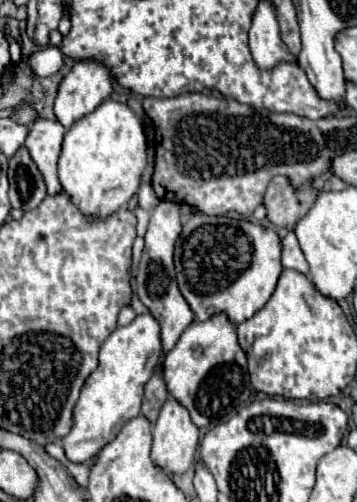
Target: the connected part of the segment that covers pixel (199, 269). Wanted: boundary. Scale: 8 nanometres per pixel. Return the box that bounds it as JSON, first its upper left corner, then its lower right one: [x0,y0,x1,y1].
[175,212,281,324]

